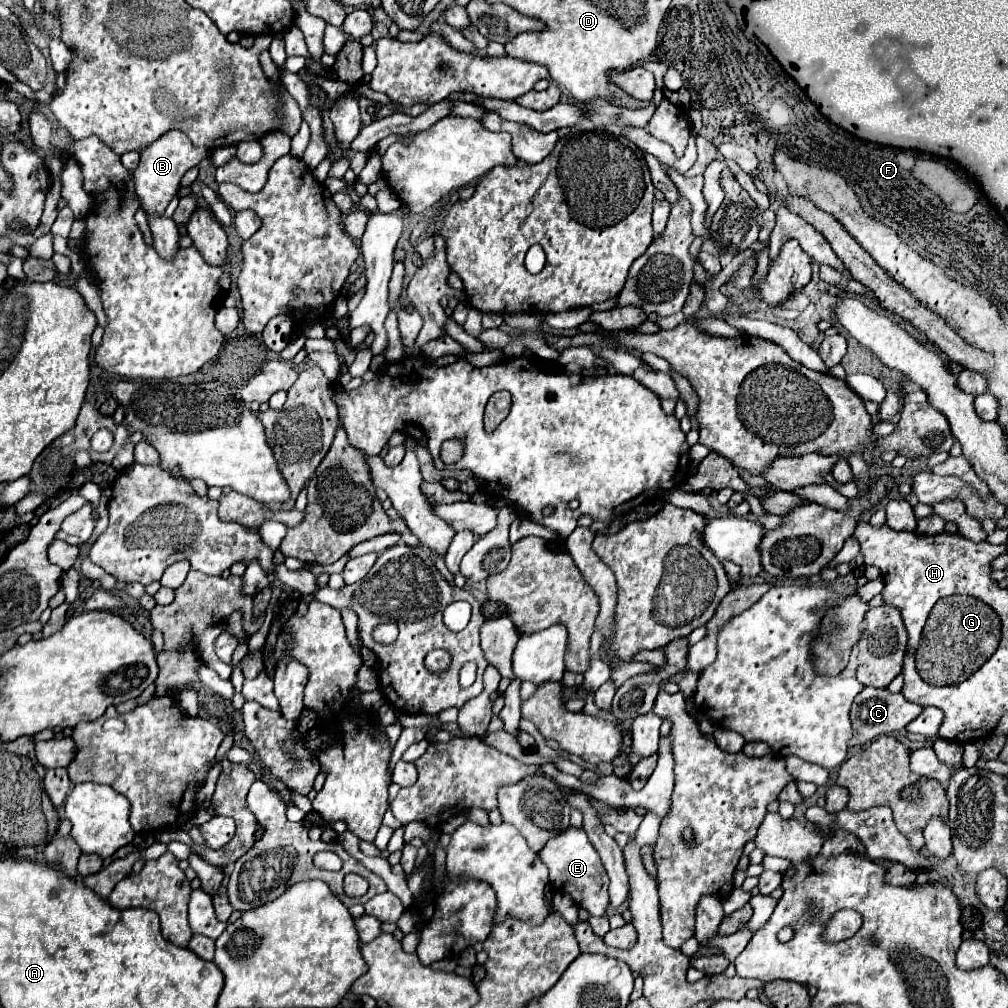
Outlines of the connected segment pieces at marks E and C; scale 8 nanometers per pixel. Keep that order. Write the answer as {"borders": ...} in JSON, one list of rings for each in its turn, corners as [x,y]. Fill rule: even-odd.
{"borders":[[[[569,826],[563,834],[551,838],[539,852],[539,858],[549,868],[549,880],[555,888],[567,892],[575,904],[589,910],[591,916],[603,916],[609,906],[609,876],[601,864],[597,850],[591,846],[583,828]]],[[[863,688],[863,692],[853,700],[853,706],[851,706],[853,736],[851,736],[849,746],[863,746],[867,742],[873,742],[877,736],[901,730],[919,712],[921,712],[921,706],[907,702],[901,692],[899,694],[891,694],[887,688]]]]}

